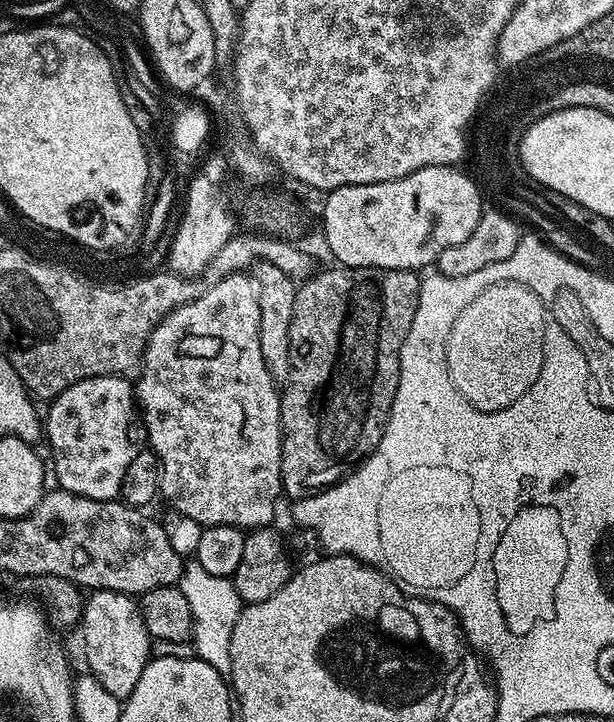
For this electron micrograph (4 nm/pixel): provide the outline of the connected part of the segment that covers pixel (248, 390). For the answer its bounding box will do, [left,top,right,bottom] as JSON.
[135,290,282,526]

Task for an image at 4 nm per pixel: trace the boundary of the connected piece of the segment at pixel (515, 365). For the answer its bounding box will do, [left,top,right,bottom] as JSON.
[447,281,546,409]

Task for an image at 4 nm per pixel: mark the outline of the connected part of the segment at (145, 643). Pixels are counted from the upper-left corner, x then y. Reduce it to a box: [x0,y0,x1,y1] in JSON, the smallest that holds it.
[82,588,153,701]

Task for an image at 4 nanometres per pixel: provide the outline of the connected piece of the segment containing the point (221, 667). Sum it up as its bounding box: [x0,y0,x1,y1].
[178,562,242,678]

